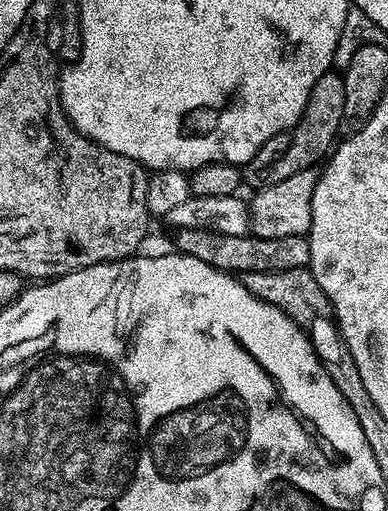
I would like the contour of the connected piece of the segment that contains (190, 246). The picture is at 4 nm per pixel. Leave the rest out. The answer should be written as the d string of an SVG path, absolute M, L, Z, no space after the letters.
M182 229L175 234L175 248L223 273L239 275L250 271L290 271L311 266L310 243L307 236L286 239L262 239L251 235L222 235L209 229Z

